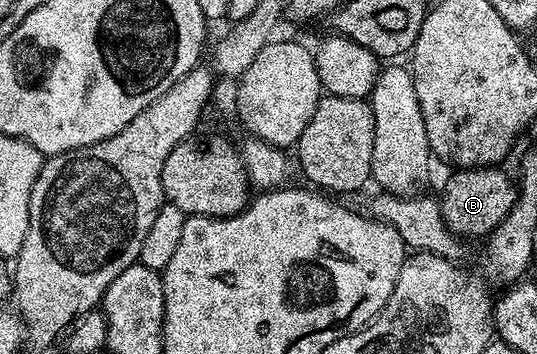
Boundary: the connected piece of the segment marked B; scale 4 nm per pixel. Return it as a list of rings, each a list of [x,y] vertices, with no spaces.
[[[503,167],[491,168],[461,168],[453,171],[453,176],[444,184],[444,189],[438,192],[440,213],[446,226],[455,236],[481,236],[487,238],[494,229],[510,214],[516,205],[517,185],[503,172]]]

